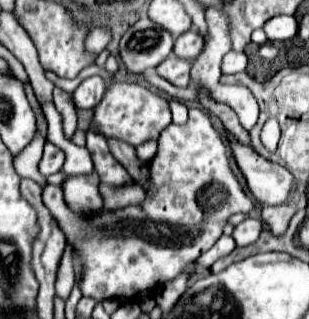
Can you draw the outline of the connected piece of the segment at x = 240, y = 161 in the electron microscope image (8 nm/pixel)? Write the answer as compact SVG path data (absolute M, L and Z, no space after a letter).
M227 131L227 139L231 141L233 159L239 171L243 173L253 197L265 205L285 203L293 185L291 173L285 167L263 159L249 145L239 143L235 135L229 135L229 131Z

